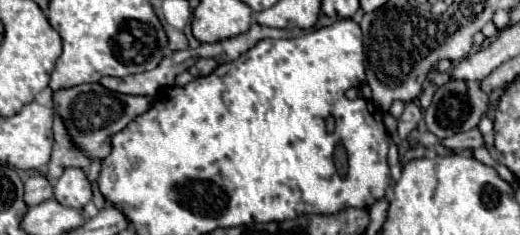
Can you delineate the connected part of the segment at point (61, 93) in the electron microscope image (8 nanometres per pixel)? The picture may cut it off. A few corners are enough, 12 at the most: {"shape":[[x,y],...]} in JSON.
{"shape":[[101,83],[53,91],[71,143],[105,159],[111,137],[151,107]]}

